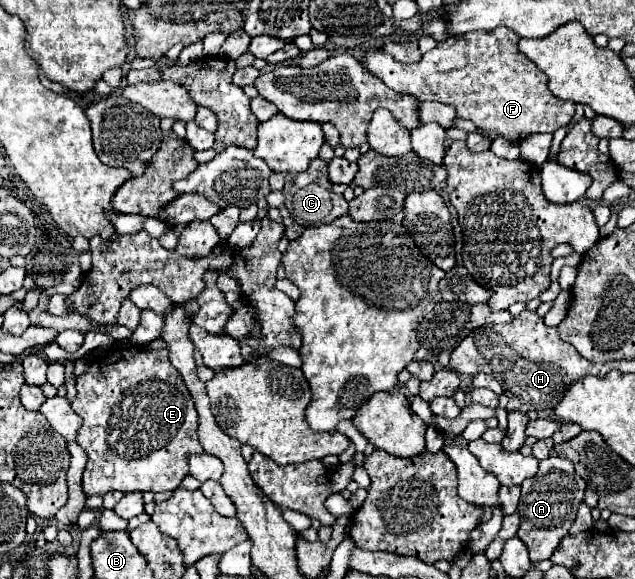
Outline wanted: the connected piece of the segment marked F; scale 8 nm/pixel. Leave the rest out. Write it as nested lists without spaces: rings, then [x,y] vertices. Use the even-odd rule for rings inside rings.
[[[511,28],[469,32],[437,44],[415,64],[397,62],[383,50],[367,52],[363,64],[389,88],[411,94],[421,102],[435,100],[453,104],[459,118],[475,122],[481,130],[495,130],[507,140],[523,140],[535,132],[553,134],[571,122],[575,104],[563,102],[549,92],[547,76],[523,52],[519,52],[519,38],[521,36]]]

